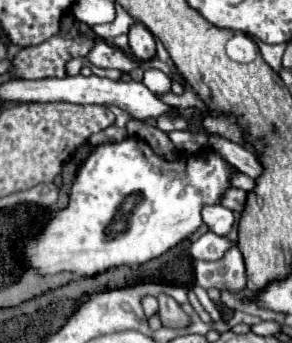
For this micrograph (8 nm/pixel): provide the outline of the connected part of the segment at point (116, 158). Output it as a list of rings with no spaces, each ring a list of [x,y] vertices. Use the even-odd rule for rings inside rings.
[[[126,137],[120,143],[98,145],[78,171],[70,193],[70,205],[58,213],[52,213],[46,227],[36,233],[36,237],[26,241],[22,257],[42,275],[72,271],[76,275],[92,277],[110,267],[146,263],[176,247],[204,223],[200,215],[202,209],[222,201],[222,195],[232,187],[232,175],[234,167],[218,151],[210,149],[200,149],[194,155],[170,161],[156,155],[152,147],[148,147],[148,143],[138,137]]]

